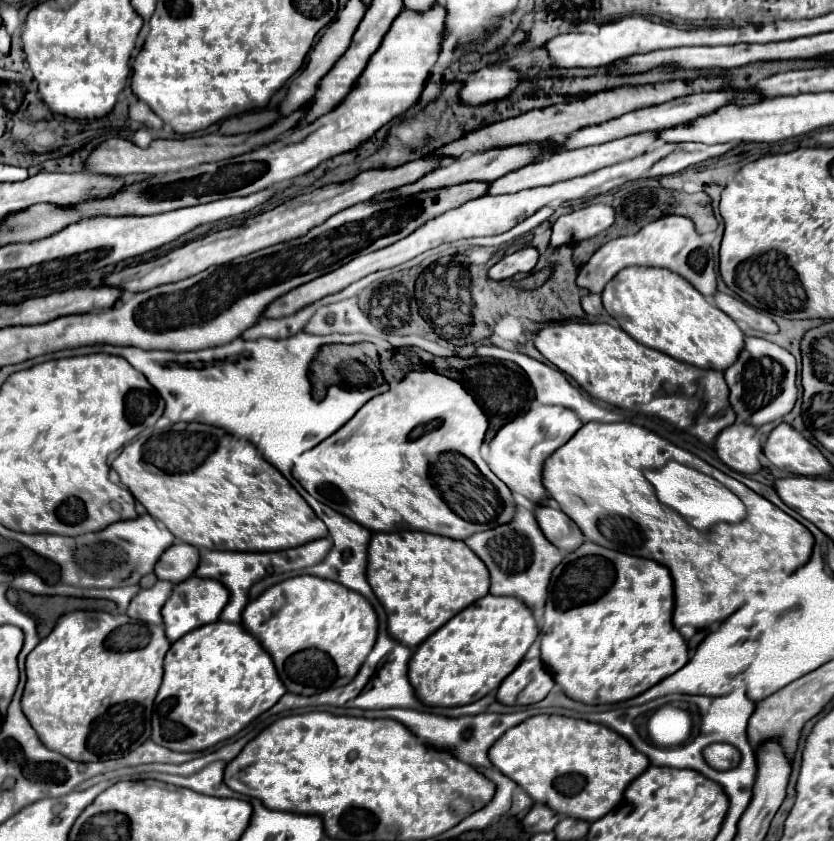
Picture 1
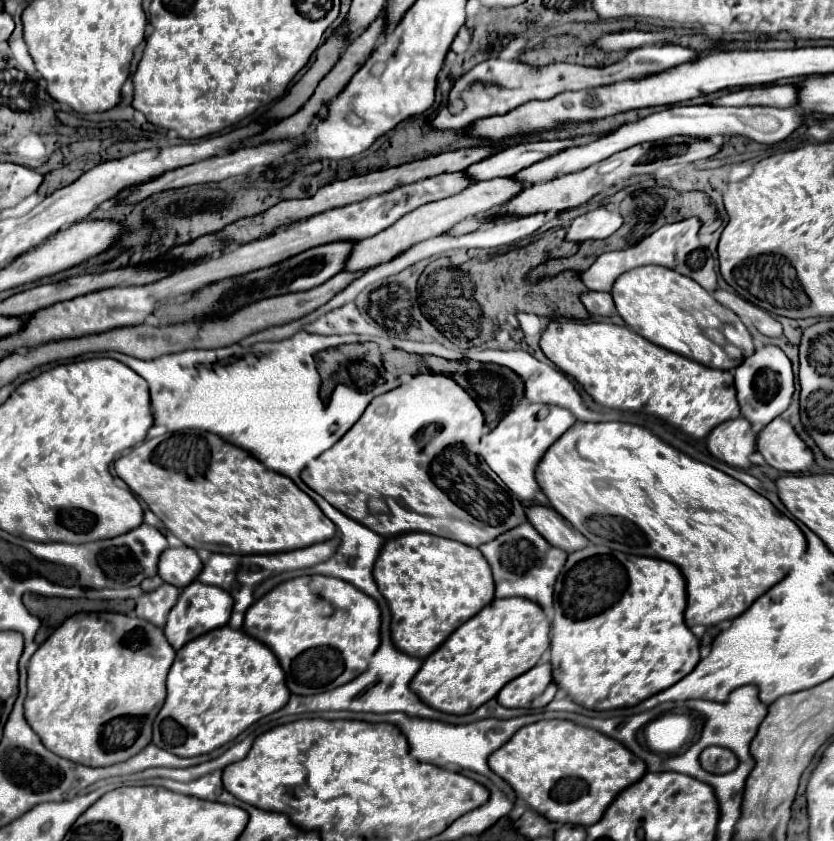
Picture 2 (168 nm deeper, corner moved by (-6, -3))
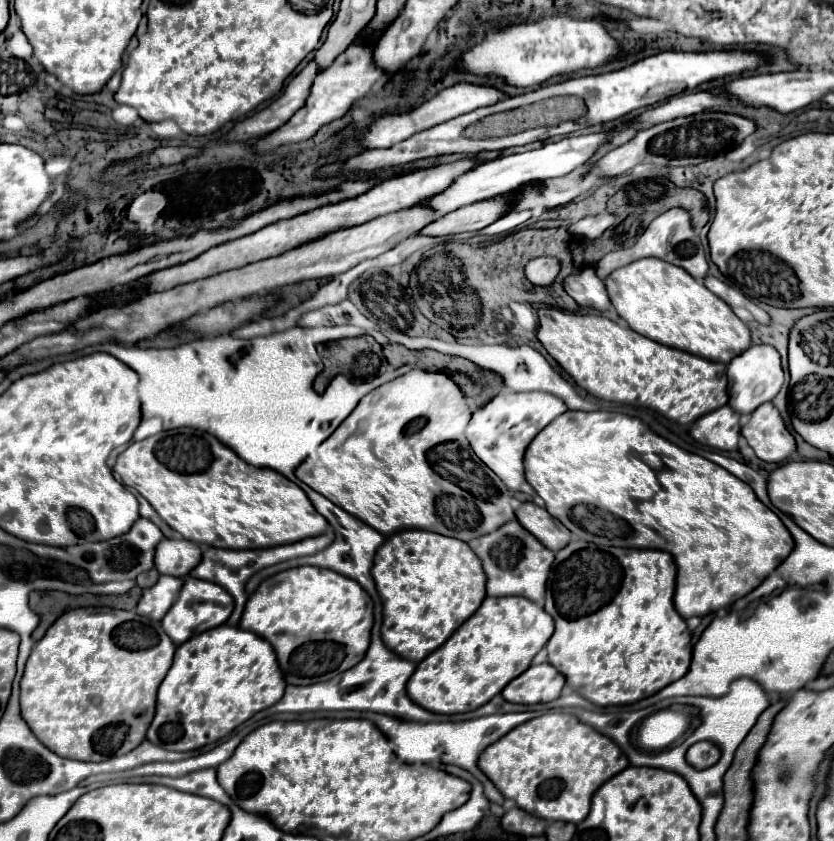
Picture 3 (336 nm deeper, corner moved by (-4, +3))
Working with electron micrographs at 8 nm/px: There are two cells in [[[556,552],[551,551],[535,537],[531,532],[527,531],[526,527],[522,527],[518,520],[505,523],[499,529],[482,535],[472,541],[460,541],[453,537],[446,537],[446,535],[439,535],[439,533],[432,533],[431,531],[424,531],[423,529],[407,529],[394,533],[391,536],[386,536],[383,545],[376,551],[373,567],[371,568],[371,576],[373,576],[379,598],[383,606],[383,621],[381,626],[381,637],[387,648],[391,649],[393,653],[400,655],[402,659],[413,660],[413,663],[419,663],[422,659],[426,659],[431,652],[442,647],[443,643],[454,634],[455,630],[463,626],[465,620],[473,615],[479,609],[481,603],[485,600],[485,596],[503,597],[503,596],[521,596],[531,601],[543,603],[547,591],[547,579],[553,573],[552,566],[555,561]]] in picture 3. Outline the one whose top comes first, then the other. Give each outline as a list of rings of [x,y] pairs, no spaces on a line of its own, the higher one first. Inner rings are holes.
[[[518,520],[505,523],[492,533],[468,541],[468,545],[479,557],[487,575],[487,596],[521,596],[543,603],[547,579],[553,573],[556,552],[547,549],[526,527],[522,527]]]
[[[423,529],[386,536],[376,551],[371,576],[383,604],[382,641],[413,663],[442,647],[487,596],[487,575],[468,542]]]

